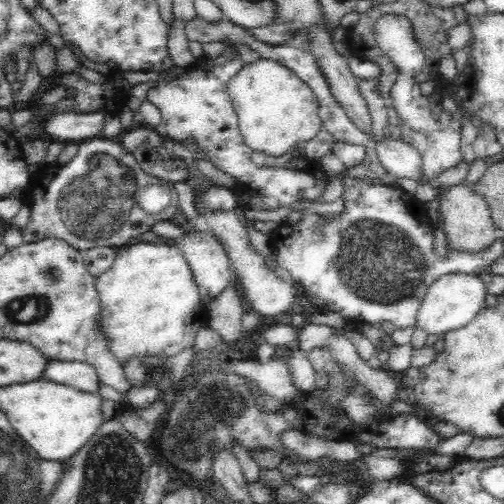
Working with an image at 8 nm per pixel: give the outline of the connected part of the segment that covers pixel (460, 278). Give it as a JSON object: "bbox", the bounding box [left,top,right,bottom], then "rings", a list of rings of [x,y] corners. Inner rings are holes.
{"bbox":[416,273,486,334],"rings":[[[448,273],[439,276],[428,288],[419,306],[416,326],[428,334],[444,334],[466,326],[484,308],[486,285],[476,273]]]}

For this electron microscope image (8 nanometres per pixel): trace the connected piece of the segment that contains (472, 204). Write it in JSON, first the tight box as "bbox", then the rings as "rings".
{"bbox":[438,183,499,253],"rings":[[[458,183],[451,187],[444,187],[439,192],[438,199],[440,222],[445,230],[448,248],[456,251],[468,251],[468,253],[481,253],[499,235],[486,199],[482,195],[474,193],[471,186]]]}

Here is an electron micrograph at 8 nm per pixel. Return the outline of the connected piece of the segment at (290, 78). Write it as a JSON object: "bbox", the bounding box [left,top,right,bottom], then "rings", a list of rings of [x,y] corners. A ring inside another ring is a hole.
{"bbox":[227,57,321,157],"rings":[[[260,57],[254,62],[244,63],[244,68],[228,82],[227,92],[233,101],[238,116],[240,135],[244,143],[252,150],[265,152],[270,156],[282,157],[286,152],[302,148],[321,130],[318,117],[318,100],[314,92],[290,68],[276,59]]]}

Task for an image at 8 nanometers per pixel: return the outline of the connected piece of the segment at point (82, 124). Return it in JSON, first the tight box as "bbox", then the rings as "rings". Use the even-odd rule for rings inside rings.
{"bbox":[42,112,106,144],"rings":[[[62,112],[48,119],[42,125],[42,132],[62,142],[81,144],[86,140],[102,136],[106,117],[102,112],[87,114]]]}

